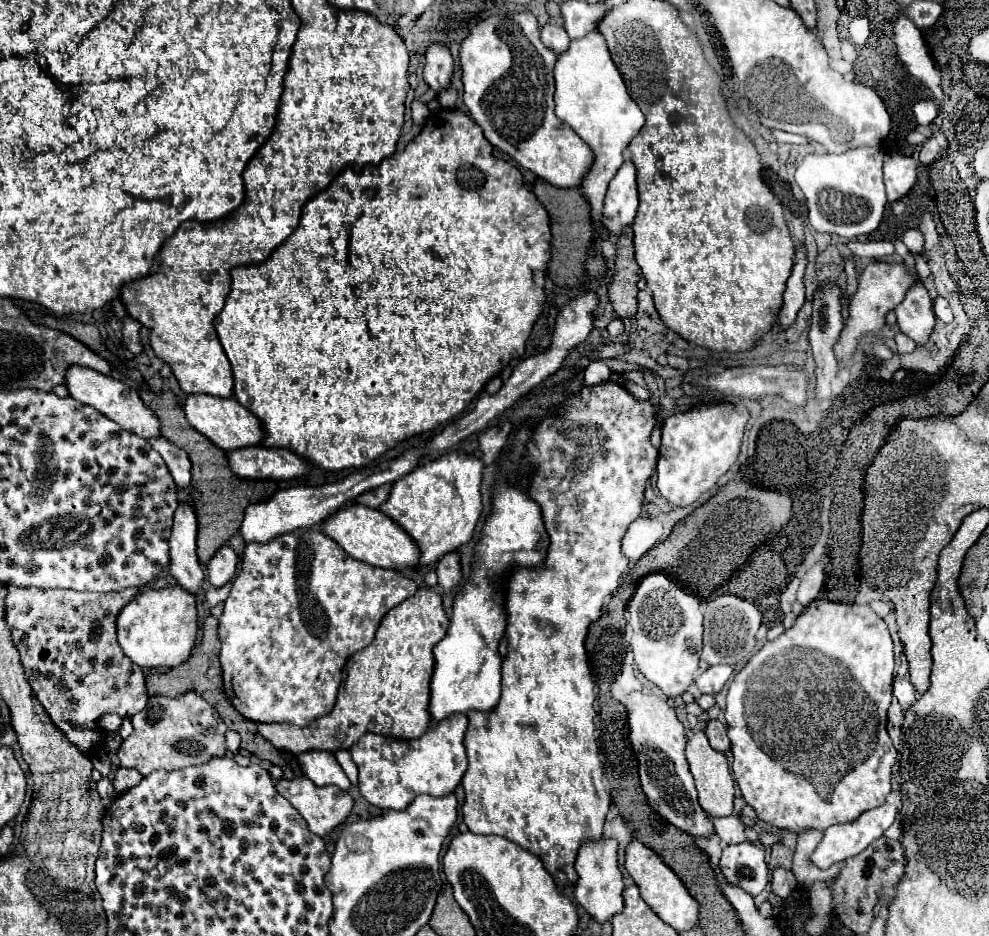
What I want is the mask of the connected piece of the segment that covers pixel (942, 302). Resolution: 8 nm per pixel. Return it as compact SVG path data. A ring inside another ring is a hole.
M936 298L936 302L934 302L934 314L944 324L952 322L952 310L950 310L950 304L948 304L946 298Z

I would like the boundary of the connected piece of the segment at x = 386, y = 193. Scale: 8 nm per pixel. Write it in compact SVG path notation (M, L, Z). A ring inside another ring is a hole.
M438 110L432 112L420 132L420 136L416 136L404 152L396 152L394 156L386 158L384 162L380 162L378 166L366 166L360 172L356 172L354 168L346 168L342 170L336 180L326 188L326 192L312 196L304 208L302 208L302 218L298 228L290 234L288 240L284 240L274 252L272 256L262 262L262 264L248 264L248 266L236 266L230 274L232 274L232 292L226 298L226 306L222 308L222 312L216 316L214 320L214 328L218 334L218 340L232 364L232 374L234 374L234 398L248 408L260 422L264 428L264 440L260 442L260 446L278 446L278 448L288 448L294 454L302 456L304 460L312 462L312 466L326 470L326 472L338 472L338 470L346 470L346 468L366 468L368 464L372 464L378 456L382 456L384 452L388 452L390 448L394 448L398 442L404 442L416 434L422 432L430 432L434 428L438 428L440 424L452 420L454 416L458 416L472 400L474 396L480 394L480 390L484 388L484 384L488 380L492 380L494 376L500 374L500 370L504 366L508 366L512 360L520 358L524 354L524 346L526 346L526 338L536 322L536 318L540 316L540 312L544 310L544 302L546 302L546 294L544 294L544 276L546 276L546 268L548 268L548 240L550 240L550 230L548 230L548 214L544 210L544 206L538 204L536 196L524 186L522 182L522 174L510 166L504 160L498 160L492 154L492 144L484 138L484 134L480 134L480 128L474 126L472 118L468 118L468 114L462 114L458 110Z

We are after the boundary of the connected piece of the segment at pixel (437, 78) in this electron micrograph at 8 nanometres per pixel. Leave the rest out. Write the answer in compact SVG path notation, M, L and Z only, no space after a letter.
M432 44L426 52L426 66L424 66L424 82L434 90L442 92L452 86L452 56L448 46Z

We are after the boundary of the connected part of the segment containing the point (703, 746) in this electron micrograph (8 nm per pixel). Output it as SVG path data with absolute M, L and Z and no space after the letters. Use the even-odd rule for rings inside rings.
M694 732L688 738L688 744L686 744L686 758L688 758L688 764L690 764L690 772L692 772L694 780L696 780L698 802L704 808L704 812L708 816L728 816L728 814L732 814L734 780L732 780L732 774L728 770L726 756L712 750L712 746L708 744L708 738L706 738L704 732Z

